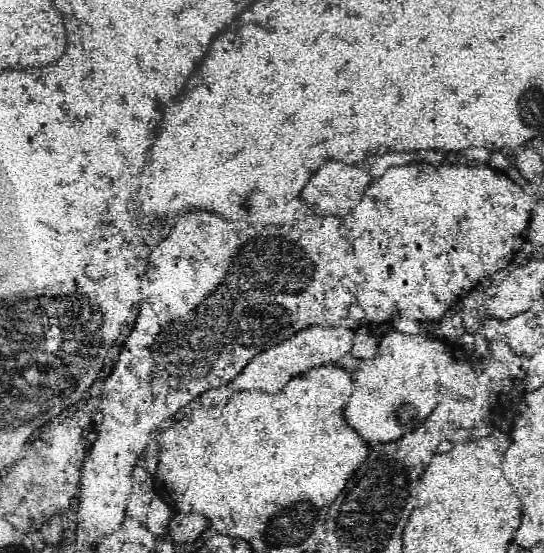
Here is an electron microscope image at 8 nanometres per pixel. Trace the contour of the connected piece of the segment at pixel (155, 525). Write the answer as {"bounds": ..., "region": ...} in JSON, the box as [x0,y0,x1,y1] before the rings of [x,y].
{"bounds":[148,499,170,535],"region":[[[152,499],[150,509],[148,509],[148,531],[150,531],[152,535],[158,535],[160,531],[164,531],[166,523],[168,523],[168,517],[170,517],[168,507],[166,507],[160,499]]]}

